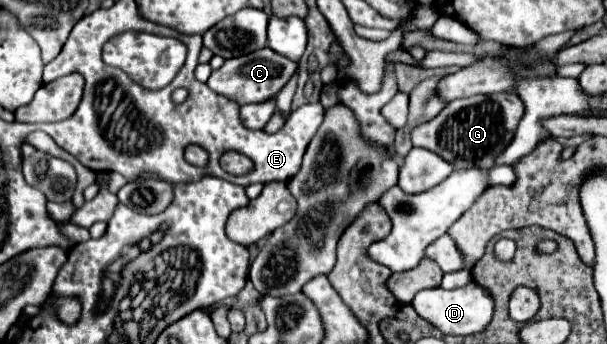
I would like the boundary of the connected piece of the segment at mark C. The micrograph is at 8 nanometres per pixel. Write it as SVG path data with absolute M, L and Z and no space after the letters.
M270 47L258 49L256 53L248 53L242 57L232 57L228 59L218 71L212 71L210 79L208 79L208 87L212 91L216 91L218 95L230 97L232 101L244 105L244 103L264 103L268 99L274 99L280 89L290 81L290 77L296 73L298 63L278 55L276 51L272 51Z

